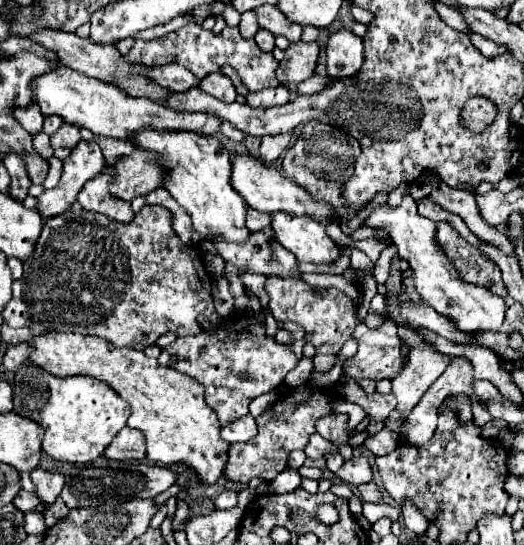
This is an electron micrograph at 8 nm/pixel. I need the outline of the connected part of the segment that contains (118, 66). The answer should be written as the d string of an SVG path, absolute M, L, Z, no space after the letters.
M44 29L40 33L34 33L30 39L42 43L44 47L52 49L58 53L60 57L60 63L66 65L66 67L72 67L74 71L80 71L84 73L86 77L92 77L92 79L100 79L104 83L110 83L118 89L122 89L126 95L130 97L144 97L144 99L152 99L154 103L158 105L164 105L166 101L166 95L172 95L172 91L168 89L162 89L154 83L146 83L146 79L142 75L130 75L130 67L128 63L120 57L120 53L116 51L114 45L98 45L98 43L90 43L90 39L80 39L78 35L74 33L64 33L64 31L52 31L52 29Z

